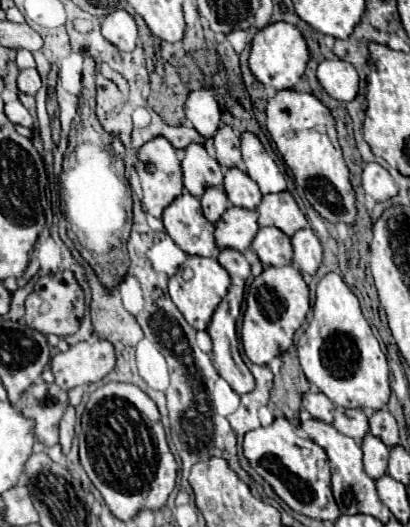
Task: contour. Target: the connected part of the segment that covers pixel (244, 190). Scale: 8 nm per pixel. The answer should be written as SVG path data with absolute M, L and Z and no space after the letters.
M231 166L225 170L225 184L223 184L231 204L243 206L243 208L257 208L261 202L261 190L259 186L249 178L247 172L243 172L237 166Z

